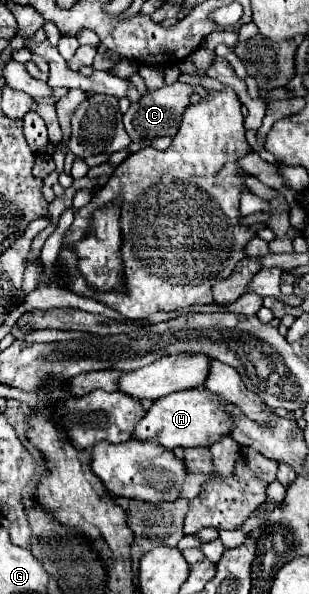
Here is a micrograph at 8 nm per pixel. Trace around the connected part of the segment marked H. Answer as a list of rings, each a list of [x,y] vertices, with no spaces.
[[[192,388],[158,398],[152,404],[152,408],[142,416],[142,420],[134,426],[132,438],[140,442],[154,442],[166,450],[176,450],[176,448],[210,446],[210,442],[216,442],[228,432],[230,432],[230,416],[222,408],[222,398],[212,394],[210,390]]]

